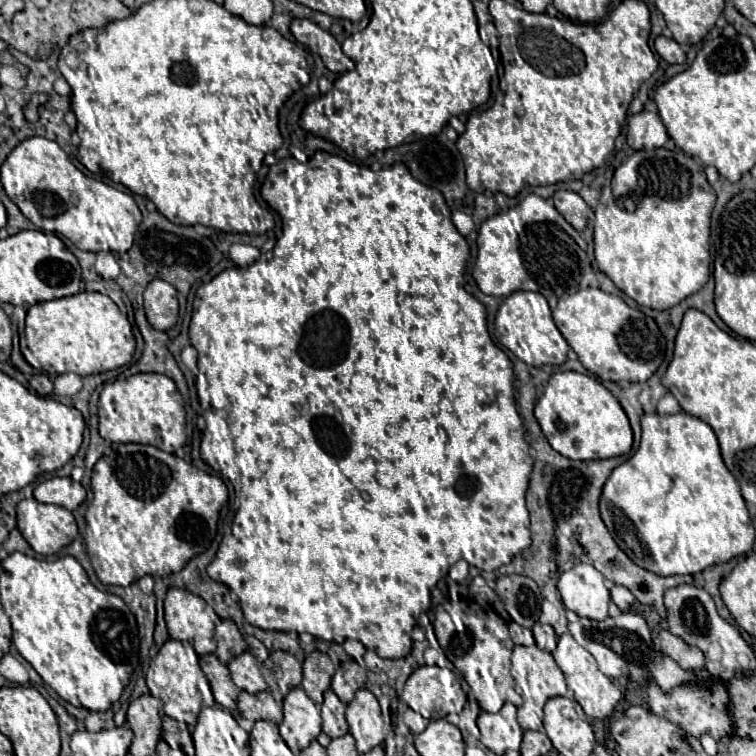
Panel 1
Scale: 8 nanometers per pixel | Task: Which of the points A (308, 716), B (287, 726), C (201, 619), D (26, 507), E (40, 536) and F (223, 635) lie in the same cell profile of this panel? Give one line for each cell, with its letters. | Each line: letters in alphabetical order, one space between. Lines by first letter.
A B
C
D E
F

